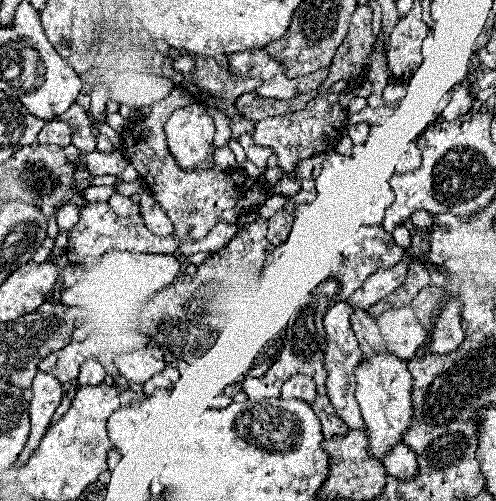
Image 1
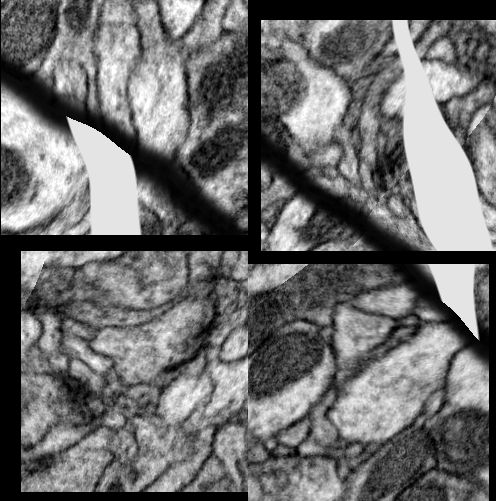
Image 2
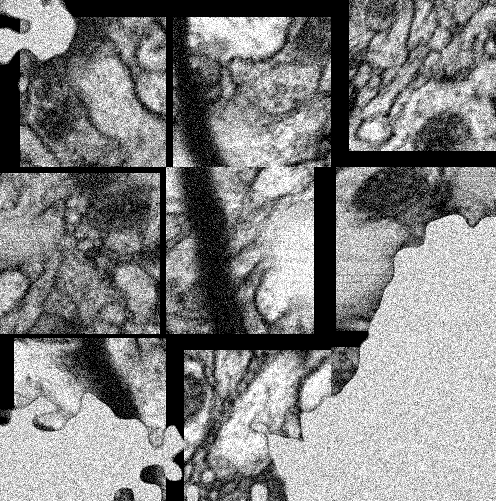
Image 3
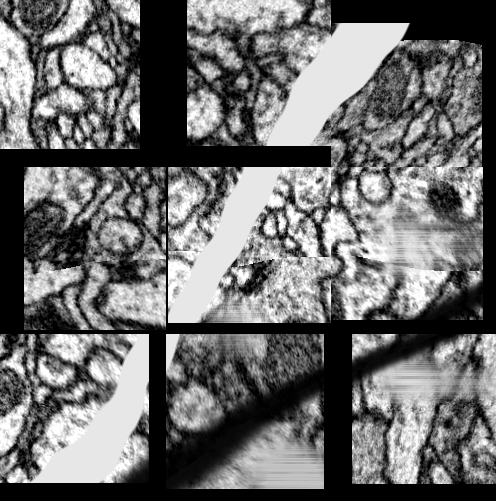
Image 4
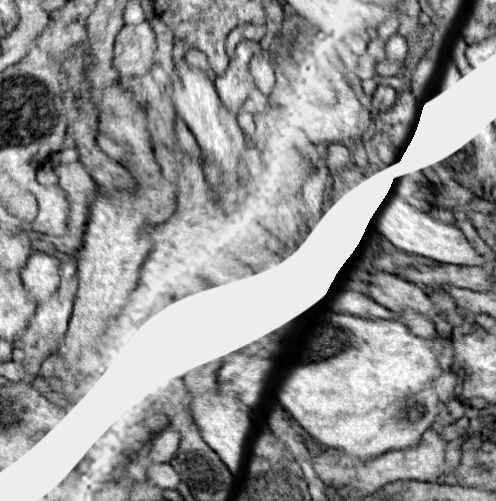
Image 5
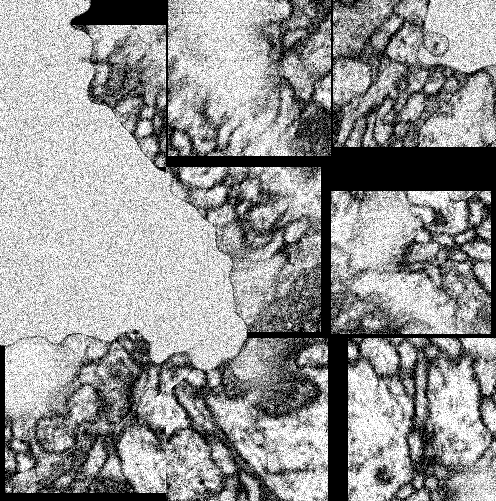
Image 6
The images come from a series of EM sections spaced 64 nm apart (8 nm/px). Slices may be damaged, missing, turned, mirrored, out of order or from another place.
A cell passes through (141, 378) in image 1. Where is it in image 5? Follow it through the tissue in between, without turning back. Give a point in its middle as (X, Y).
(399, 294)

